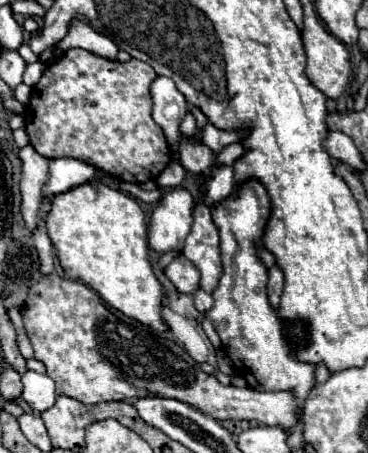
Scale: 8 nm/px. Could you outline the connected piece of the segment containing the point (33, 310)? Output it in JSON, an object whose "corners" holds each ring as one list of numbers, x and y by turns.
{"corners":[[55,272,43,276,29,288,21,316,35,358,45,364,47,376,57,384,57,392,83,404,109,400,135,402,145,396,159,396,195,406,215,420,247,420,257,422,257,426,279,424,283,428,293,428,301,420,293,392,223,386,215,376,201,372,197,362,181,346,149,330,141,322,129,320,129,328,119,328,117,314,83,282,65,280]]}

